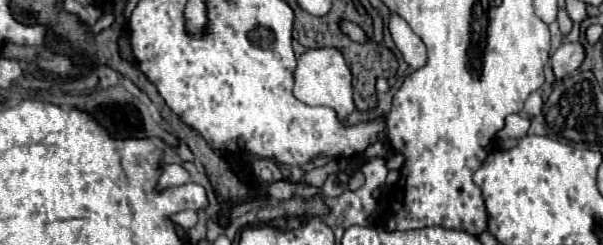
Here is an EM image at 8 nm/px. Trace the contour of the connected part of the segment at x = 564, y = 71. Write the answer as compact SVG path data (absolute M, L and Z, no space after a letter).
M562 44L554 56L552 56L552 70L556 76L554 86L560 86L562 80L568 76L568 72L574 72L580 62L584 60L584 48L580 44Z

